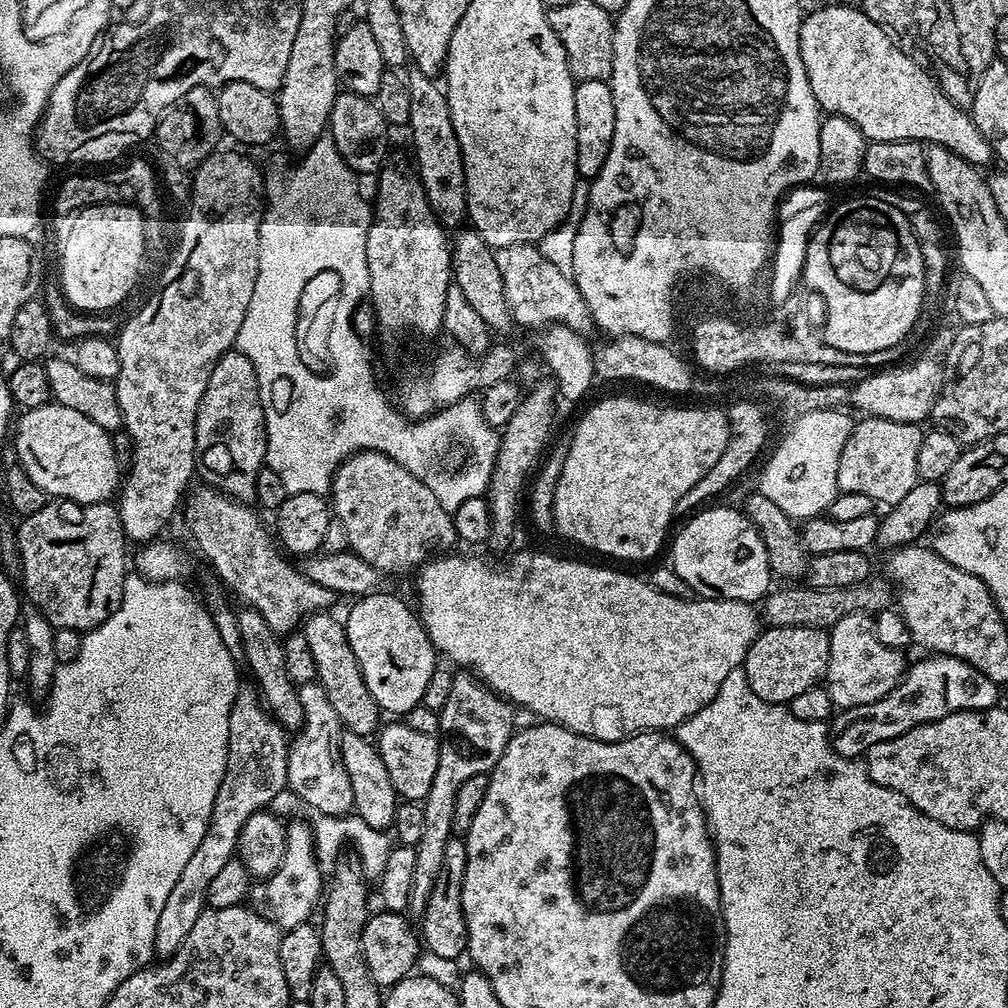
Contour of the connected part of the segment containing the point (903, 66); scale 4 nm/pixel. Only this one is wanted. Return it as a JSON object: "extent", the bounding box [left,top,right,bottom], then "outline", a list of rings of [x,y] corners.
{"extent":[800,4,993,166],"outline":[[[828,4],[809,16],[807,13],[800,21],[800,53],[816,103],[825,113],[850,118],[850,122],[854,122],[854,126],[862,130],[865,140],[915,140],[928,146],[948,148],[973,166],[993,163],[990,142],[982,138],[982,130],[978,130],[971,115],[965,109],[959,108],[941,90],[935,75],[927,67],[924,69],[922,65],[916,64],[920,62],[894,46],[894,42],[888,37],[888,30],[866,18],[866,14],[859,7],[847,8],[844,4]]]}

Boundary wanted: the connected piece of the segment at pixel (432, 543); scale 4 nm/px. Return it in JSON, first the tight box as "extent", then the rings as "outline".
{"extent":[330,452,456,574],"outline":[[[356,452],[350,458],[346,458],[332,476],[330,508],[335,519],[340,520],[346,529],[349,549],[359,554],[380,574],[419,569],[437,551],[435,548],[443,540],[456,540],[452,513],[442,508],[442,504],[429,486],[424,485],[409,470],[403,469],[398,462],[388,458],[385,453]]]}

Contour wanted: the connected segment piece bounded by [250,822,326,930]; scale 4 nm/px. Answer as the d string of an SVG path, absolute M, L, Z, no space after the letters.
M300 822L300 824L289 823L286 828L284 862L278 866L274 875L268 877L267 880L251 885L250 907L262 918L266 918L266 922L270 922L278 929L287 930L299 924L307 924L313 919L311 917L312 911L315 908L317 911L325 888L325 877L316 864L312 829L304 822Z

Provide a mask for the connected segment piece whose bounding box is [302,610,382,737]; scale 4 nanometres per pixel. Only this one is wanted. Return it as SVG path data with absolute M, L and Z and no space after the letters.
M328 610L313 612L302 624L306 646L310 646L310 654L314 654L316 680L322 686L322 690L326 690L326 698L330 698L341 725L354 734L371 737L381 727L382 709L374 694L370 694L366 678L362 678L358 658L354 658L354 650L348 641L345 621L341 617L339 620L338 617L331 616L332 614Z

